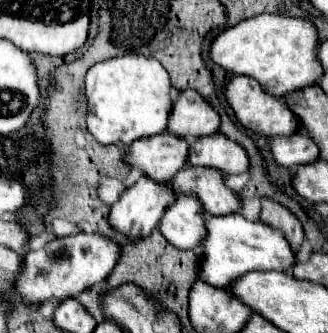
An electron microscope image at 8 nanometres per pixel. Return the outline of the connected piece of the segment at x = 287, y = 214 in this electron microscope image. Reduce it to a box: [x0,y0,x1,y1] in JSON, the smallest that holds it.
[260,198,304,254]

